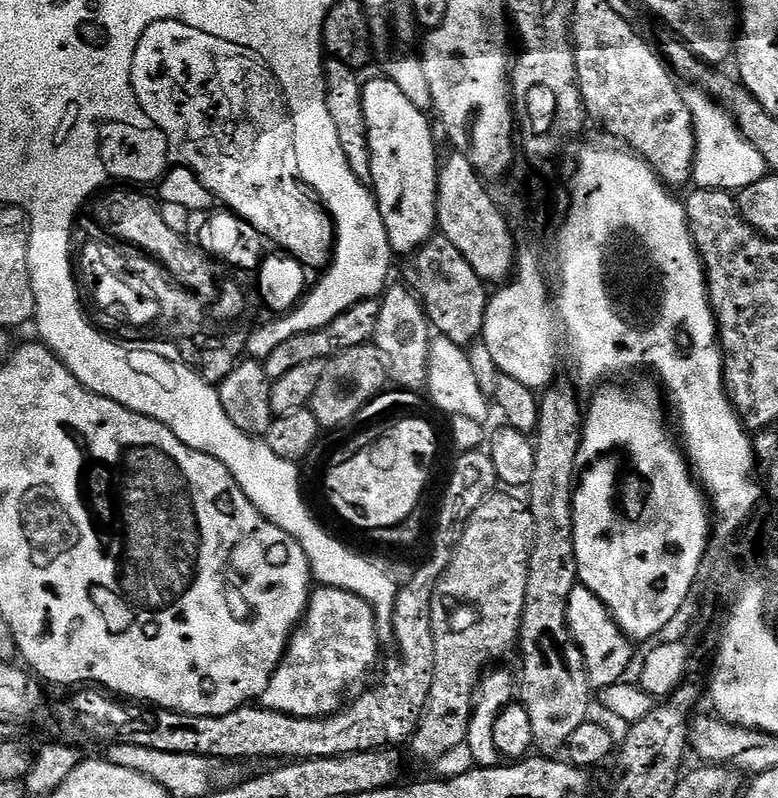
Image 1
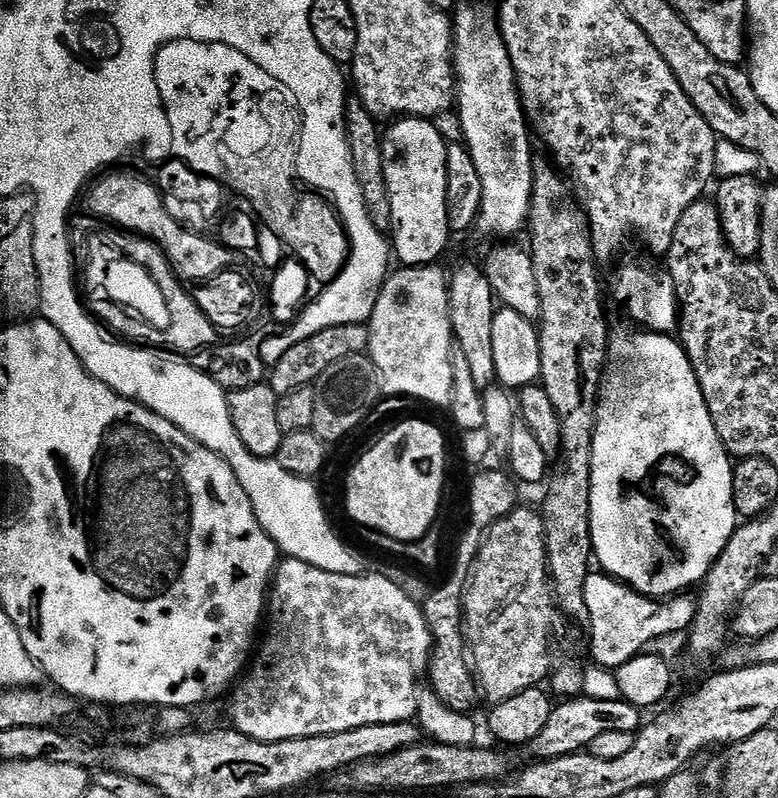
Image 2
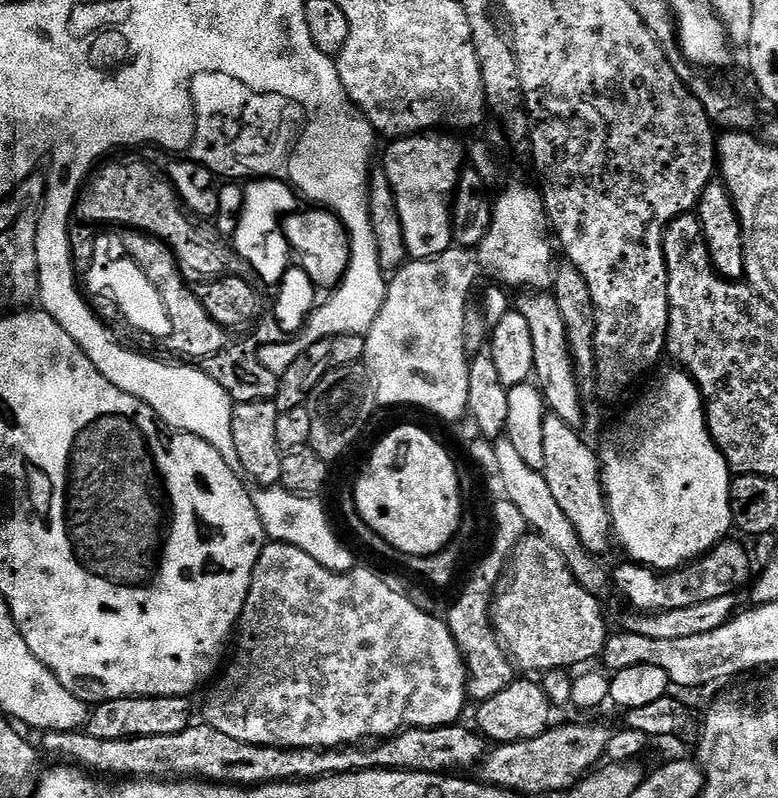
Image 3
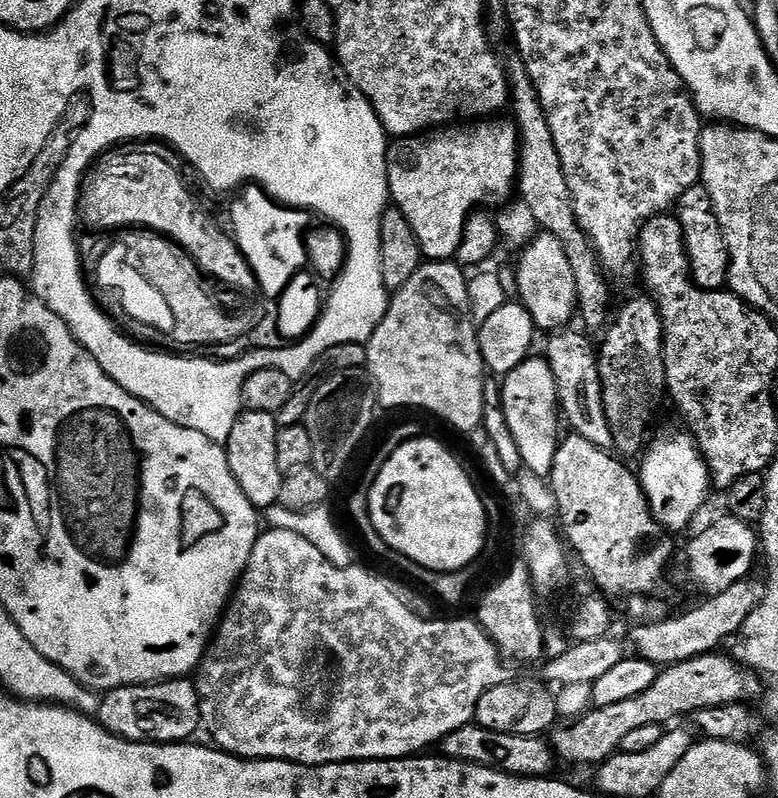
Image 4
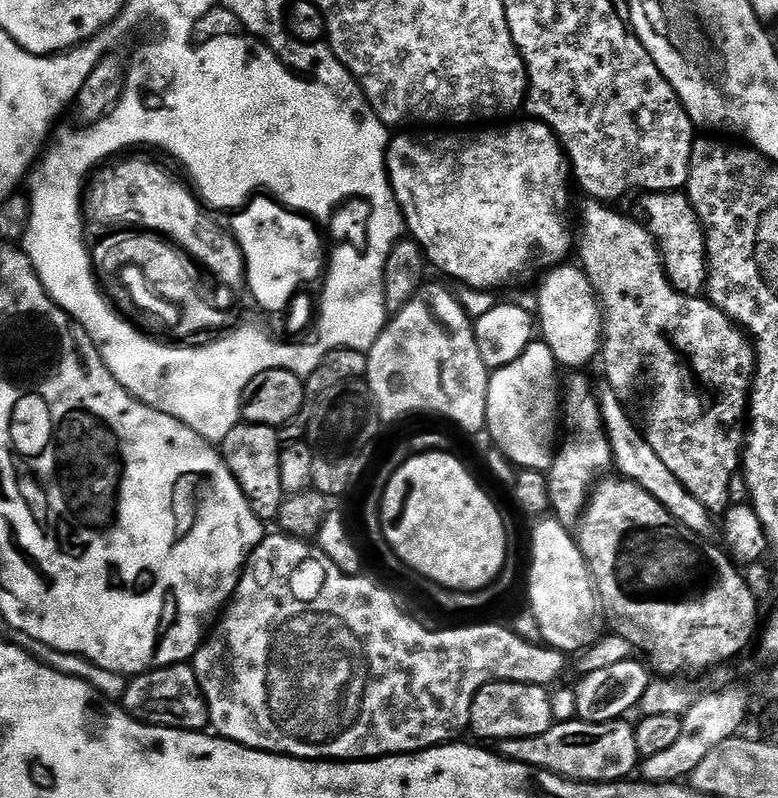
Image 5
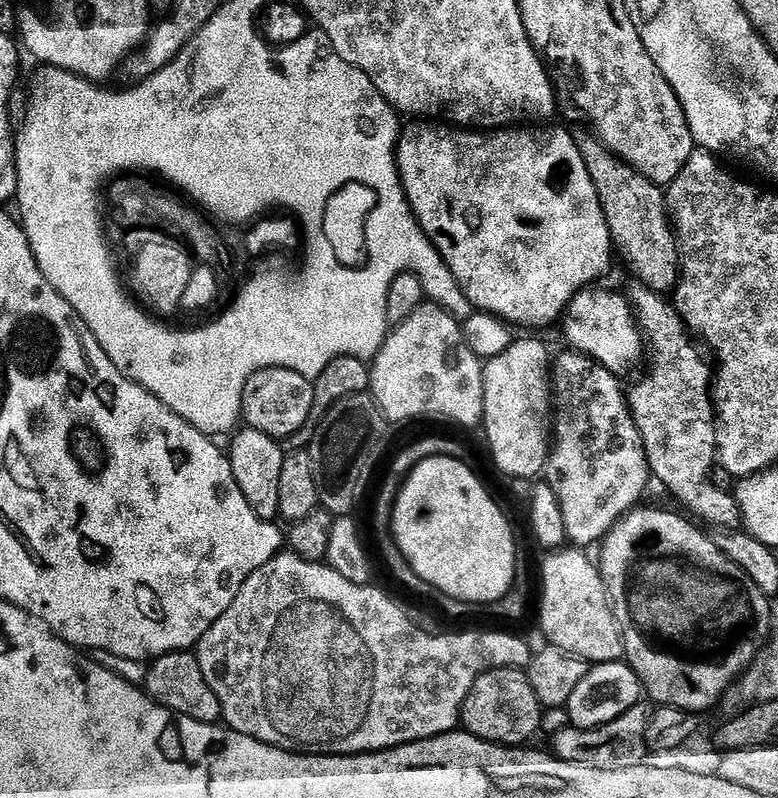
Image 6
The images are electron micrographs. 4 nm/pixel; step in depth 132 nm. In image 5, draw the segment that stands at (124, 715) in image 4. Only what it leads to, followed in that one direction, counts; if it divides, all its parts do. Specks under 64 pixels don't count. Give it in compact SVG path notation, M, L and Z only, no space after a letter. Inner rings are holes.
M191 663L171 664L131 677L122 701L123 708L135 720L163 728L185 728L198 732L209 727L208 703L200 689L198 674Z

